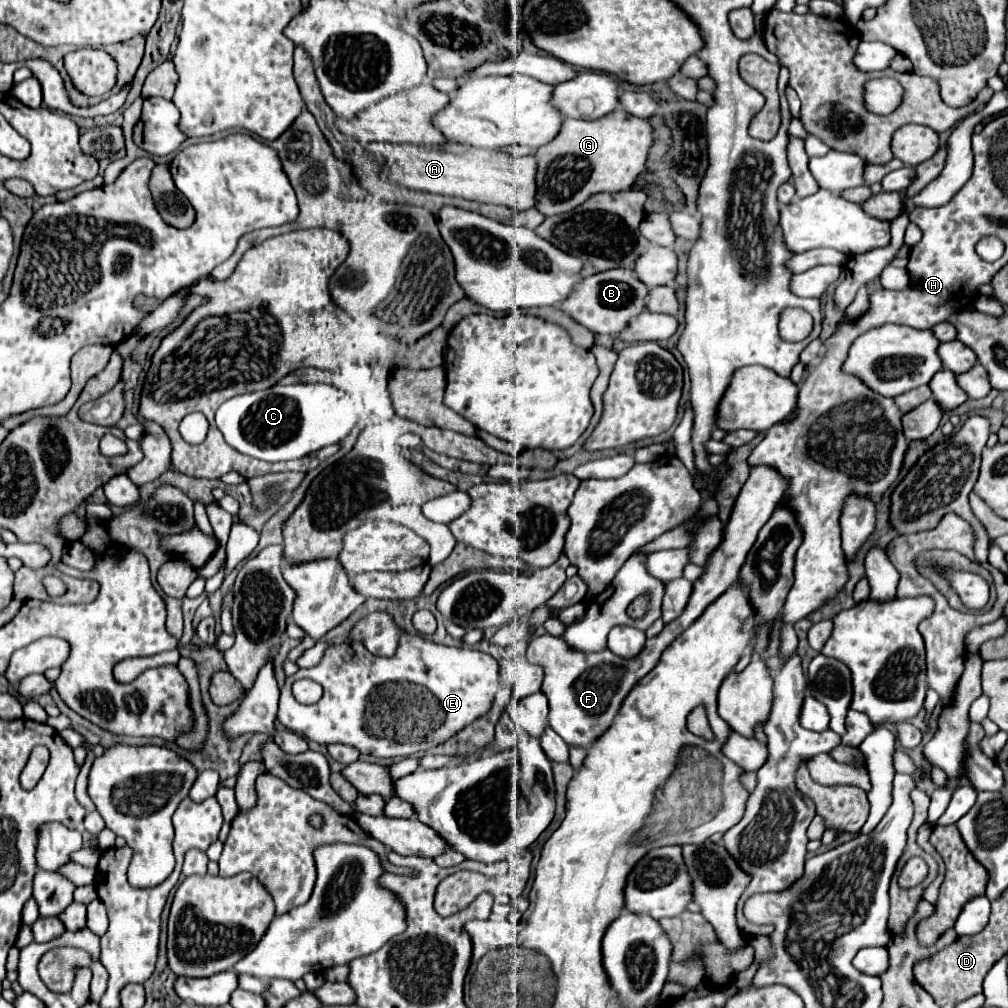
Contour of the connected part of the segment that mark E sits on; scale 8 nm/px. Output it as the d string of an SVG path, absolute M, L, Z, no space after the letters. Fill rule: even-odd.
M402 630L398 640L396 654L390 658L370 654L362 642L346 638L344 642L326 648L322 660L308 670L298 670L294 676L286 678L286 684L280 690L282 704L278 706L278 720L292 732L320 742L332 744L342 742L358 748L362 754L372 754L376 758L406 758L416 752L426 752L428 748L442 744L444 740L452 738L460 728L472 724L492 708L494 694L498 690L498 662L480 650L462 646L444 646L422 638L420 634L410 634ZM298 678L310 678L324 688L322 698L316 704L300 704L292 696L292 682ZM410 686L412 686L412 720L410 720ZM370 694L378 694L378 712L372 710L372 720L368 720L368 700Z

